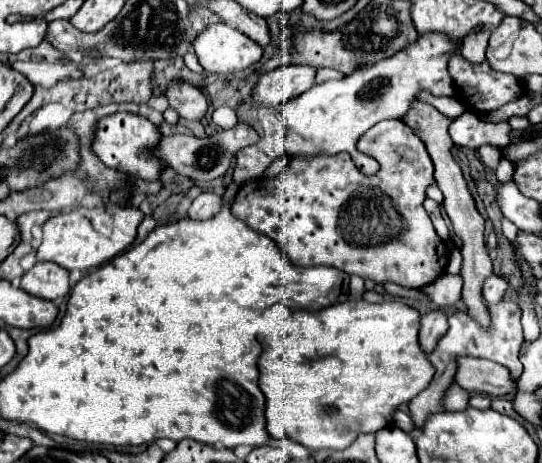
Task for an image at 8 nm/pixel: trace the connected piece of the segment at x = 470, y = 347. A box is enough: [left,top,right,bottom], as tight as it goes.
[410,299,524,429]

